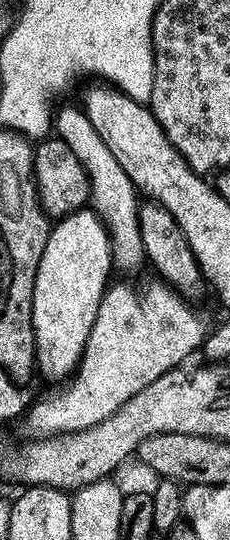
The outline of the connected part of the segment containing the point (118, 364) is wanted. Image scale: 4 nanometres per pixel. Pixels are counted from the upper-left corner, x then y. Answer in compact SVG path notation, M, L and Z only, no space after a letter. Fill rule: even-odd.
M155 279L148 289L138 293L131 285L112 284L103 294L97 319L89 331L89 339L83 348L83 358L73 376L56 393L43 397L26 410L27 425L40 438L60 433L75 433L101 423L113 415L126 400L137 395L143 387L148 387L170 369L182 366L191 352L198 350L205 340L203 321L186 305L184 298L162 280Z

